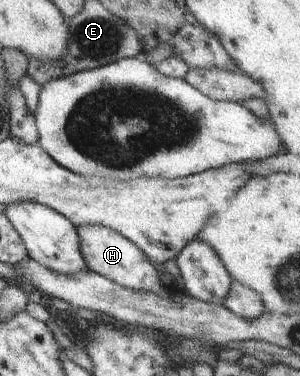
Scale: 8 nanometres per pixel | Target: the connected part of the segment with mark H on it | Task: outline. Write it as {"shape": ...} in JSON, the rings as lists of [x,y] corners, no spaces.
{"shape":[[[83,225],[76,227],[80,240],[81,254],[86,268],[96,272],[121,286],[141,292],[156,294],[158,297],[169,296],[171,289],[161,284],[154,264],[149,263],[146,254],[137,248],[128,238],[107,227]]]}

